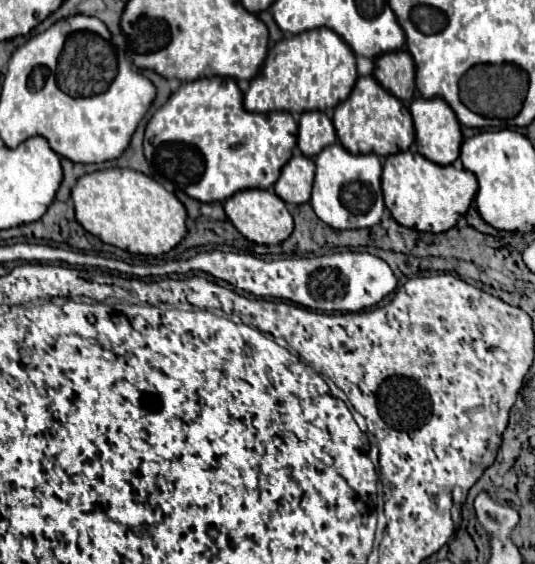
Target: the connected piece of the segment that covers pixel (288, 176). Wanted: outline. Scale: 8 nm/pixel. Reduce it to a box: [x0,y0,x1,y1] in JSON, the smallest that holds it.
[275,154,315,204]

